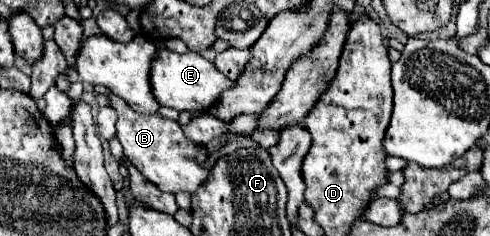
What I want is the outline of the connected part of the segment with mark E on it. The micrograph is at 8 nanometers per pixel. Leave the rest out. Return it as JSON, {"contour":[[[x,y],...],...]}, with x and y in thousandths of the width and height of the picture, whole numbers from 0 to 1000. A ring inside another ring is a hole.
{"contour":[[[327,199],[327,233],[310,258],[310,394],[322,419],[327,445],[335,453],[351,453],[359,470],[384,470],[396,479],[396,496],[408,496],[416,479],[424,479],[445,428],[449,403],[478,369],[478,343],[465,335],[457,309],[449,309],[433,258],[416,250],[404,225],[351,225],[343,208]]]}

